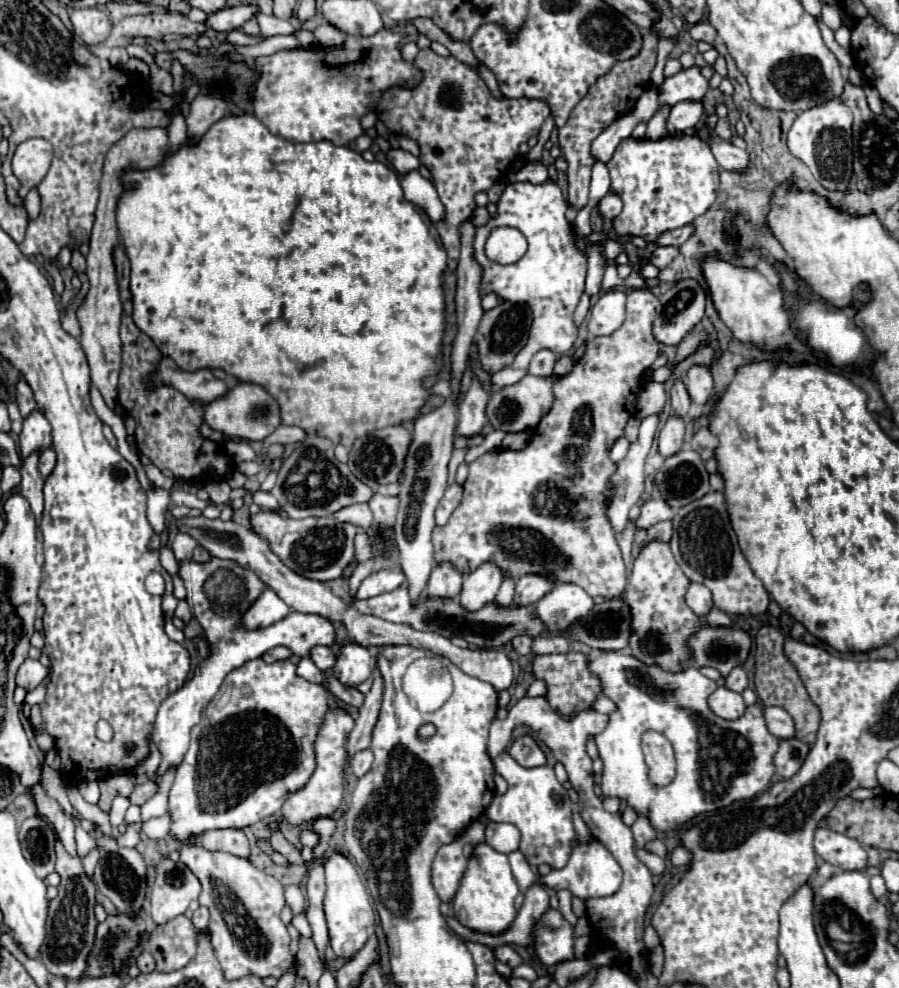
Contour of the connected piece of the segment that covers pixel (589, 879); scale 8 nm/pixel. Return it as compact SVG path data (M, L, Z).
M591 840L591 844L577 844L569 862L561 870L551 870L547 876L541 876L541 882L553 890L569 890L575 898L587 900L597 896L611 896L619 890L623 872L619 864L615 864L615 858L605 850L605 846L597 840Z

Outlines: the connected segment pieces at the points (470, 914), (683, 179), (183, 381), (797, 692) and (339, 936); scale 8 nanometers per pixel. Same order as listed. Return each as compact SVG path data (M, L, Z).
M477 844L475 854L469 860L467 872L461 880L461 886L453 898L453 914L467 928L499 934L507 930L513 918L517 916L517 910L513 904L517 894L519 894L519 886L513 878L507 854L501 854L487 844Z
M665 136L661 140L647 140L647 138L625 138L613 152L611 160L607 162L609 176L611 176L611 190L623 200L623 212L613 218L613 230L619 238L625 236L641 236L647 242L655 242L663 232L675 230L679 226L691 224L697 216L705 214L707 208L717 198L719 188L719 164L709 148L709 142L699 136Z
M163 358L159 362L157 372L151 376L153 384L169 384L177 388L185 398L191 402L197 402L201 406L207 406L209 402L217 400L219 396L225 396L229 386L225 382L219 382L213 378L209 370L197 370L197 372L181 372L173 360Z
M763 626L757 632L755 638L757 650L755 650L755 692L759 696L759 700L763 702L763 706L781 706L785 708L797 726L797 738L803 740L805 744L813 746L815 736L817 736L817 728L821 722L821 714L819 708L811 702L799 674L797 668L791 664L791 660L787 656L783 656L783 634L779 630L775 630L773 626Z
M331 856L325 864L327 892L325 892L325 916L329 926L329 944L333 952L345 960L353 958L373 934L373 906L369 890L363 886L355 866L345 856Z

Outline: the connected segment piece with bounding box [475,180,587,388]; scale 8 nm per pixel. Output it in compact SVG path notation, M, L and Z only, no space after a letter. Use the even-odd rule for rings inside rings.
M553 180L545 184L531 184L531 182L509 184L503 190L501 200L497 202L497 214L499 216L491 218L487 226L477 228L475 258L483 264L481 294L495 292L503 300L525 302L531 306L533 317L525 348L517 354L511 366L503 368L503 372L495 372L491 377L494 386L503 388L507 384L519 382L527 374L529 362L535 352L549 348L561 356L571 350L579 332L579 328L573 322L573 312L585 290L587 264L585 264L585 256L575 248L575 234L571 224L565 218L565 198ZM499 226L525 230L529 248L523 254L523 258L515 264L503 266L485 256L485 240L489 238L491 230Z

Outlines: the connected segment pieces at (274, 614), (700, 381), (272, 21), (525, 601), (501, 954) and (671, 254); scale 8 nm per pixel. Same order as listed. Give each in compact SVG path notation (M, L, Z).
M265 588L261 596L247 608L247 612L241 618L241 624L247 630L267 628L283 616L287 616L287 612L291 612L291 608L271 588Z
M693 366L685 378L685 388L695 404L705 404L713 392L713 376L705 366Z
M259 14L257 16L259 26L261 26L261 36L269 38L269 36L277 36L277 34L295 34L295 26L287 20L279 20L277 16L267 16L267 14Z
M527 574L521 576L515 584L515 598L513 598L513 606L531 606L535 604L539 598L543 598L553 586L553 580L549 580L547 576L539 576L539 574Z
M499 946L499 948L495 950L495 956L497 956L501 962L505 962L507 966L511 966L511 968L517 968L519 964L523 964L521 956L519 956L511 946Z
M657 246L655 252L651 254L649 262L655 264L659 270L663 270L663 268L667 268L667 266L671 264L671 260L673 260L677 254L679 254L679 248L677 248L677 246Z

